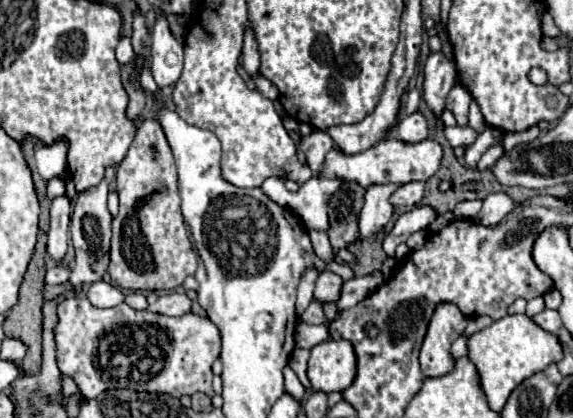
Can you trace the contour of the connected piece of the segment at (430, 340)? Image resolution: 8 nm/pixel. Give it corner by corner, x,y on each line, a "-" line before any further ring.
451,303
437,305
419,355
425,377
445,375
453,369
455,359
449,347
457,337
463,335
467,323
469,319
459,311
457,305

